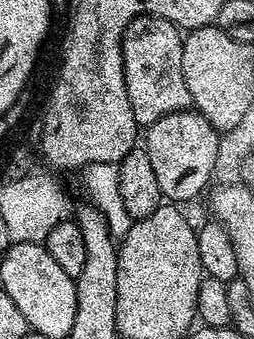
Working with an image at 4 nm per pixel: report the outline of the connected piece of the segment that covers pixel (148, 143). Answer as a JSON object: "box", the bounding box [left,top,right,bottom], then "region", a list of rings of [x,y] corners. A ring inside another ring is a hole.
{"box":[143,108,221,202],"region":[[[192,108],[163,115],[163,119],[151,123],[144,130],[143,147],[151,159],[151,171],[155,171],[159,191],[166,202],[189,201],[199,196],[205,188],[210,188],[209,181],[214,180],[221,138],[218,129],[202,113]]]}

